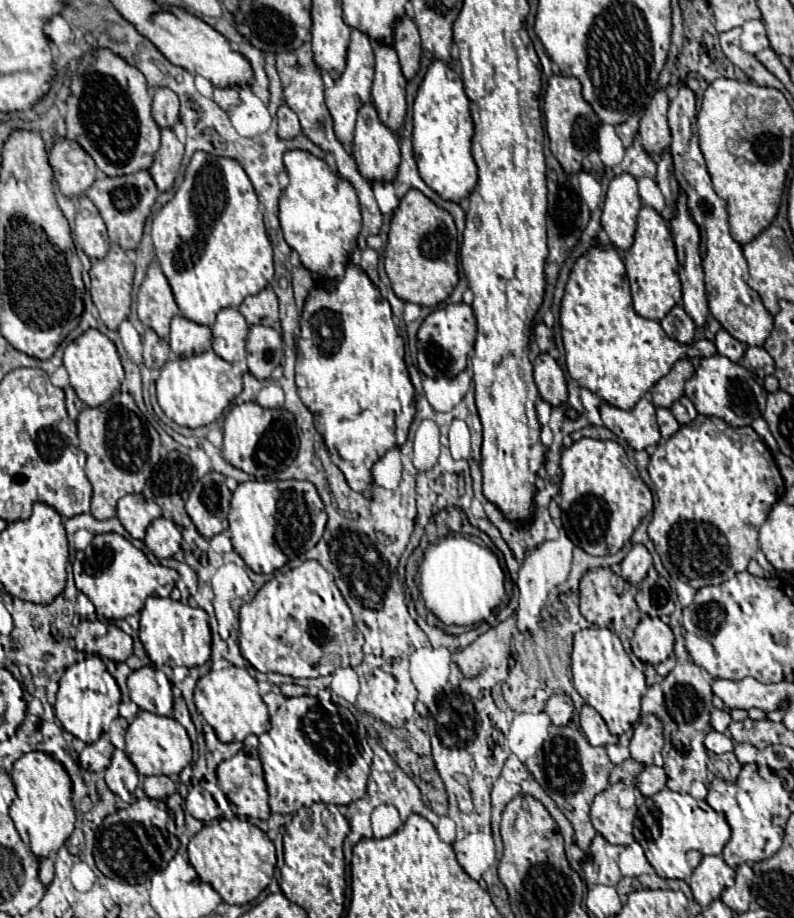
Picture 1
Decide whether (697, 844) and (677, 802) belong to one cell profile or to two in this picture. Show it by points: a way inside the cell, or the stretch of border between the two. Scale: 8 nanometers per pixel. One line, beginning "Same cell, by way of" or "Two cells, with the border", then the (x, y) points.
Same cell, by way of (686, 821)

